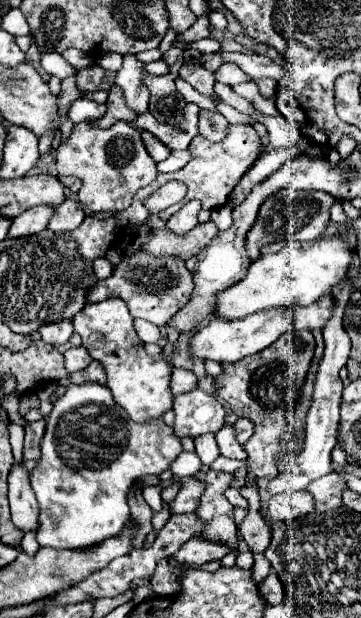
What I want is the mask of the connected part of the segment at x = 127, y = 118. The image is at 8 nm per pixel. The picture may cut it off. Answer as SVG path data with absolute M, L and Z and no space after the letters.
M112 86L108 92L108 100L106 100L106 114L98 120L98 128L110 128L118 120L134 124L136 114L128 112L128 108L124 108L124 96L120 96L120 90L116 86Z

